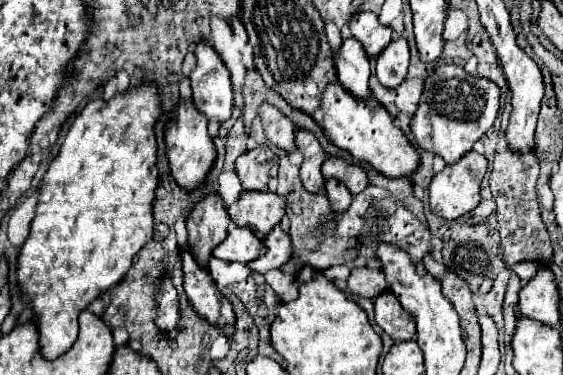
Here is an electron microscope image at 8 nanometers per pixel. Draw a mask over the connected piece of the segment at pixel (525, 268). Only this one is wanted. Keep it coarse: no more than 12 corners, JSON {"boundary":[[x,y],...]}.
{"boundary":[[519,262],[513,270],[529,282],[541,270],[537,262]]}

